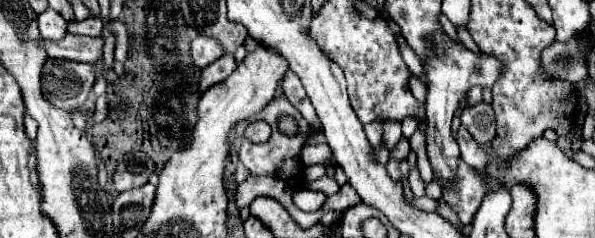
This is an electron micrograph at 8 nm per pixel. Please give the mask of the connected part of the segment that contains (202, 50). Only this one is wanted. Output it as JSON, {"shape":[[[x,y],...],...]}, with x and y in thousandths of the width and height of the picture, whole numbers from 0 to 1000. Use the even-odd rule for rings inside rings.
{"shape":[[[331,151],[321,176],[321,244],[324,244],[324,269],[331,286],[345,286],[355,261],[361,261],[365,244],[371,244],[371,202],[365,202],[365,176],[361,168]]]}

